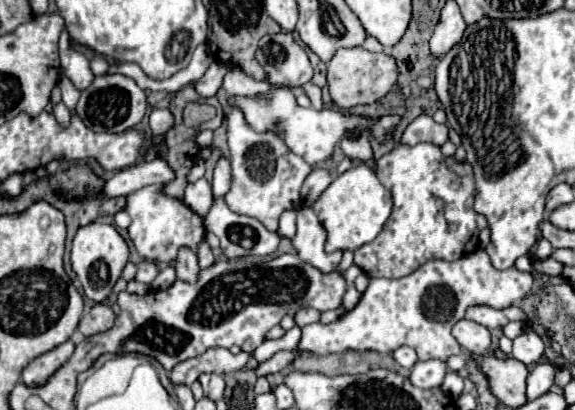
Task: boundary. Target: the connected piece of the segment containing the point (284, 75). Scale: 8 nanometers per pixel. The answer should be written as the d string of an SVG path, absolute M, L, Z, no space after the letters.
M285 32L263 36L259 40L257 60L269 74L269 84L273 86L303 86L313 76L307 52Z

